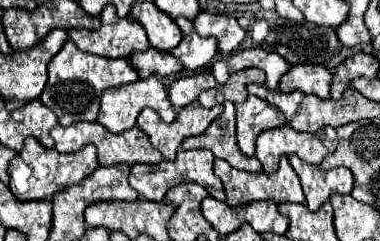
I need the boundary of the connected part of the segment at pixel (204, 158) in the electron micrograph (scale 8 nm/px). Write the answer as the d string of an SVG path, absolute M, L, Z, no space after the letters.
M180 149L180 151L176 153L176 159L174 159L174 161L164 159L164 161L158 163L158 165L134 163L134 165L130 167L130 185L138 191L140 197L150 199L150 201L162 201L164 195L166 195L166 191L168 191L172 185L178 185L178 183L198 183L198 185L202 185L214 199L224 201L226 195L224 195L224 189L222 189L222 181L214 175L214 171L212 171L212 161L214 161L214 155L212 155L212 151L208 151L208 149L192 149L192 151Z

